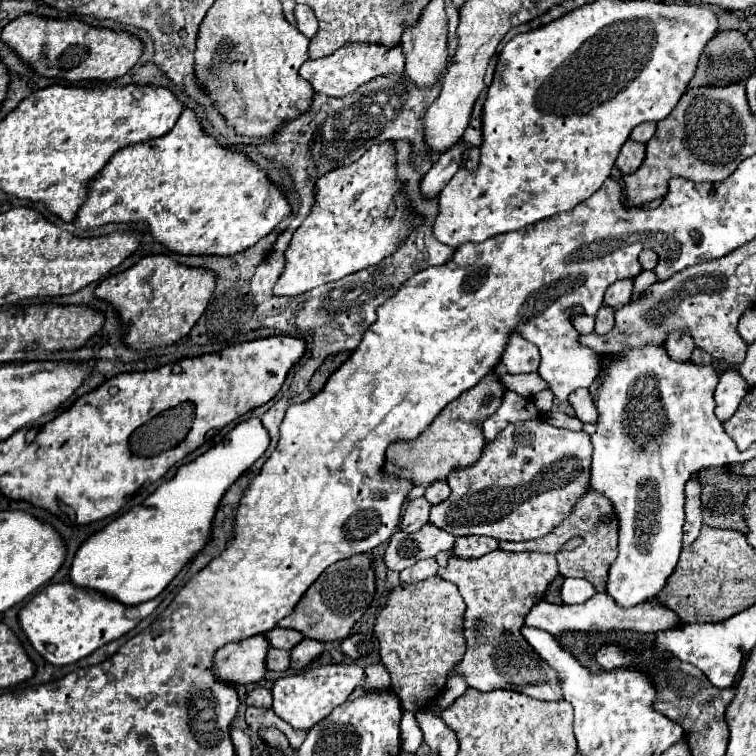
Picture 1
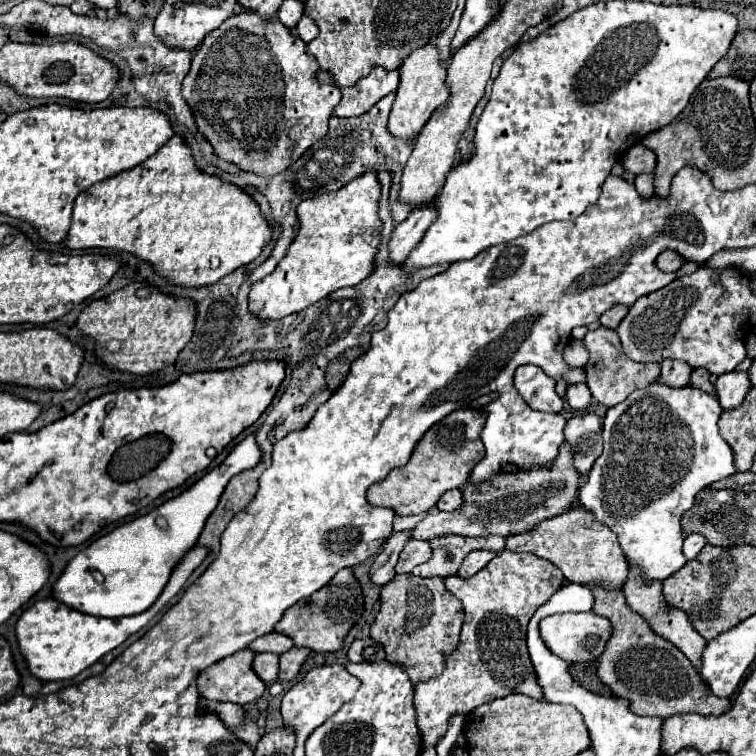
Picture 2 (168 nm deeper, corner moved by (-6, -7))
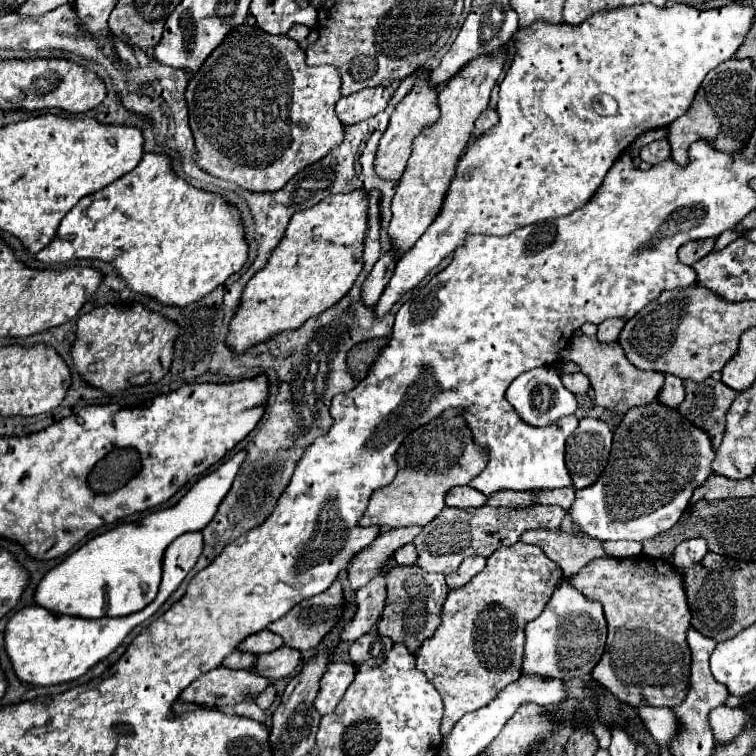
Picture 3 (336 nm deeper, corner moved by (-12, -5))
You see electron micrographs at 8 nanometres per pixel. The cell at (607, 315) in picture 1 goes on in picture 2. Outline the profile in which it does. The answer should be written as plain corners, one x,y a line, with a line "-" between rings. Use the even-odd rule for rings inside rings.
596,329
596,331
588,331
584,337
584,345
590,353
590,359
584,367
586,371
586,385
592,393
592,397
602,403
604,407
614,407
618,405
622,399
626,399
632,391
636,389
644,389
648,383
654,383
658,379
660,373
660,365
658,363
636,363
630,361
628,357
624,357
624,351
620,347
620,339
616,335
616,331
612,329

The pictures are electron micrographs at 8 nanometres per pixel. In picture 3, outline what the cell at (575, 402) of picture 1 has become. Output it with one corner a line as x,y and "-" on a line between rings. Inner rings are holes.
572,373
572,375
562,375
562,383
566,389
570,389
578,397
586,397
590,391
590,381
584,373

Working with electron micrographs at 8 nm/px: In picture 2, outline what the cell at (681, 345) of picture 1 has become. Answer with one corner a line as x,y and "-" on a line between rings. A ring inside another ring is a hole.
666,359
666,361
662,361
662,373
660,373
658,381
662,381
664,385
686,387
690,381
690,373
692,373
692,369
684,361

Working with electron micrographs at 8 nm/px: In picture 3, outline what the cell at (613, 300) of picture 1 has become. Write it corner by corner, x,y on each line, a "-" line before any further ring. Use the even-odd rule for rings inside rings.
618,317
606,319
606,321
602,321
602,323
598,325
596,337
598,337
600,341
604,341
604,343
616,341
618,335
620,335
620,331
622,331
622,327
624,327
624,323
626,323
626,321
624,321
624,319
618,319

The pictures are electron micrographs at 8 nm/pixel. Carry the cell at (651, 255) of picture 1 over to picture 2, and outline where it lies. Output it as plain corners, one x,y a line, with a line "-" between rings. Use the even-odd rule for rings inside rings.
664,251
658,259
656,259
656,265
664,271
664,273
674,273
678,271
682,265
686,263
686,259
674,251

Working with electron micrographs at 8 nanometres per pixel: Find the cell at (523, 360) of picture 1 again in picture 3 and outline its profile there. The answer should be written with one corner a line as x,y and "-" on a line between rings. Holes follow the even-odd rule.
536,367
536,369
530,369
530,371
524,371
522,375
518,375
508,391
506,391
506,399
510,401
510,405
518,411
518,415
528,423
528,425
536,425
536,427
542,427
542,425
550,425
552,421
564,417
564,415
572,415
578,407
576,403
576,395
570,393
562,381
560,381
560,375
554,367

